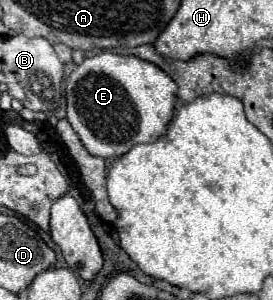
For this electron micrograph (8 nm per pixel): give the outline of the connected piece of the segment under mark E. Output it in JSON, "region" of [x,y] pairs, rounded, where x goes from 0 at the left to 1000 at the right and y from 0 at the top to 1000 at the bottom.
{"region":[[[363,173],[348,187],[311,193],[297,213],[267,227],[267,240],[245,260],[238,300],[245,300],[245,400],[267,420],[289,467],[304,473],[311,500],[333,520],[414,527],[451,520],[509,473],[560,473],[612,440],[612,413],[641,360],[648,280],[590,227],[538,200],[465,180]]]}

